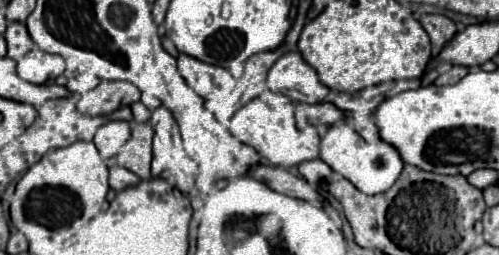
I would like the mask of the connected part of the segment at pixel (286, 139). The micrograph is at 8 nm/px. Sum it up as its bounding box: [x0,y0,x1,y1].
[229,100,319,168]

